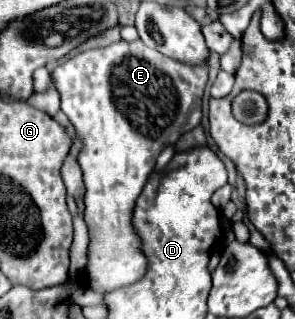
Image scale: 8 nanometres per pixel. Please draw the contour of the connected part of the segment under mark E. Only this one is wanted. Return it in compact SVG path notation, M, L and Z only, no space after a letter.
M135 39L135 41L117 41L117 43L111 43L107 47L101 47L101 49L89 49L85 53L79 53L75 55L73 59L69 59L67 63L59 65L55 71L53 71L53 77L55 77L55 85L57 85L57 91L61 95L61 111L69 117L69 121L73 123L75 131L77 131L77 137L81 139L83 147L81 147L81 153L77 157L79 165L81 165L81 171L83 171L83 183L87 187L85 191L85 221L87 221L87 227L89 227L89 265L87 265L87 273L89 273L89 279L91 279L91 289L97 291L97 293L103 293L103 291L111 291L111 289L117 289L117 287L123 287L123 285L129 285L129 283L135 283L137 279L143 277L145 273L145 267L147 267L147 261L145 261L145 255L141 253L139 249L139 237L133 233L133 227L131 227L131 213L133 213L133 207L135 207L135 199L139 197L145 181L147 181L147 175L155 169L155 159L157 155L161 153L163 147L171 145L171 143L177 143L177 139L185 133L185 131L191 131L193 127L197 127L201 123L201 97L203 97L203 91L205 91L205 83L207 83L207 67L189 67L189 65L183 65L183 63L177 63L165 55L161 55L159 51L147 47L141 39Z

